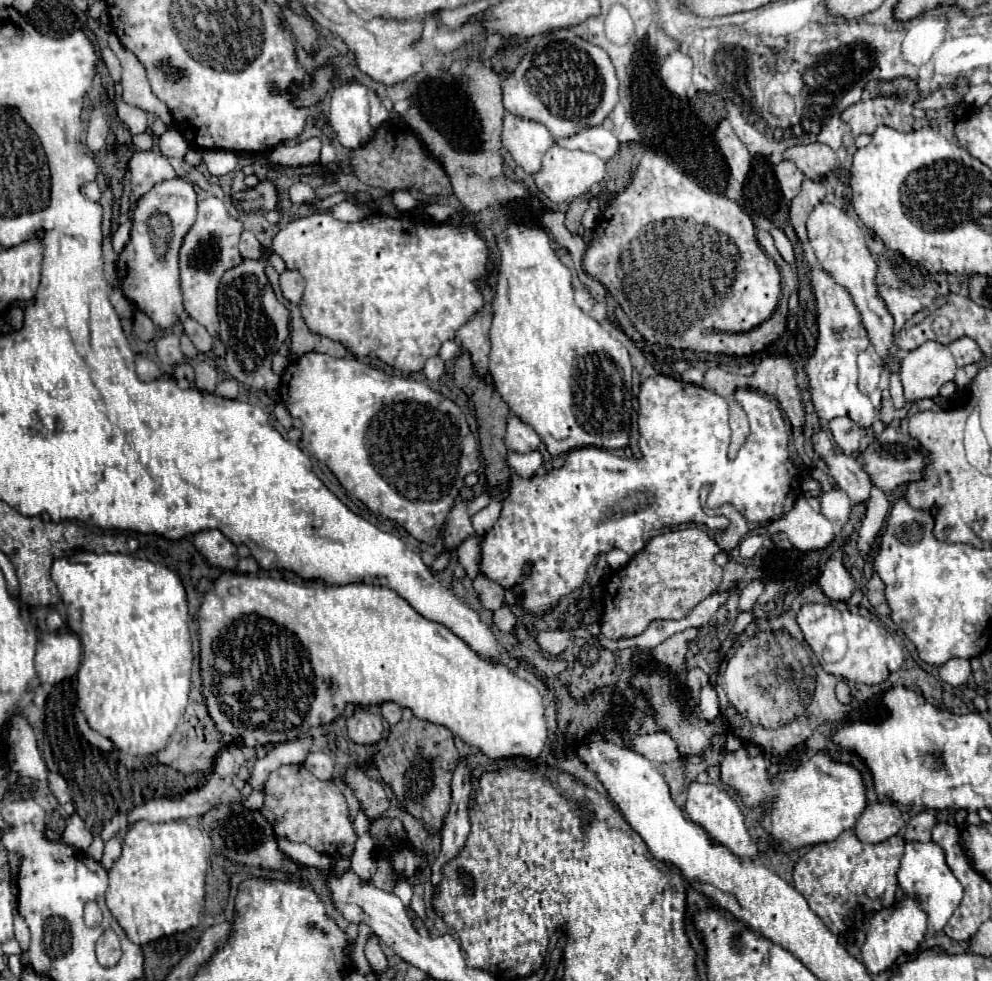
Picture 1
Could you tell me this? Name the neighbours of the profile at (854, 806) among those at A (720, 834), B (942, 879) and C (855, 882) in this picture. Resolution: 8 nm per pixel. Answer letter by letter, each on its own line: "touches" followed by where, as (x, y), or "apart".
A: touches (735, 792)
B: apart
C: touches (833, 839)

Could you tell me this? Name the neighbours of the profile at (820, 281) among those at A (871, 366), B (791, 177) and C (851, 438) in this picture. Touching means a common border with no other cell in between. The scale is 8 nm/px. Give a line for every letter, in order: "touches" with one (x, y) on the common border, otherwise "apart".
A: touches (857, 373)
B: apart
C: touches (850, 419)

